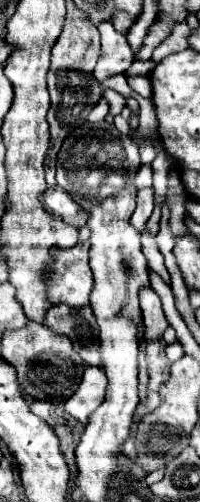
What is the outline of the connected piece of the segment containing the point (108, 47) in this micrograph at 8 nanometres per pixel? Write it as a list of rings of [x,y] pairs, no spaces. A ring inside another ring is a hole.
[[[101,22],[97,28],[101,32],[101,56],[95,64],[93,76],[97,82],[103,82],[115,74],[125,74],[135,58],[129,50],[127,38],[113,30],[113,22]]]

